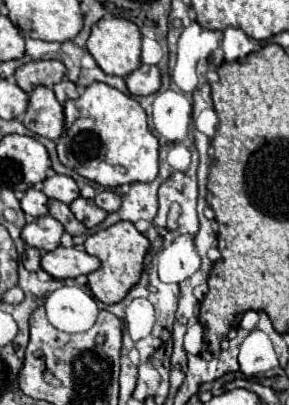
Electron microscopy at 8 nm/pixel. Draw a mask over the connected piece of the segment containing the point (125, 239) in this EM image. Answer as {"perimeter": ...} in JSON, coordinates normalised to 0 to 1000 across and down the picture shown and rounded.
{"perimeter":[[[405,548],[363,568],[343,568],[294,593],[294,617],[315,632],[336,632],[349,642],[349,657],[315,672],[308,686],[308,711],[336,741],[356,751],[398,751],[419,746],[439,721],[481,696],[488,667],[495,667],[495,637],[509,627],[516,593],[474,573],[474,563],[453,548]]]}

